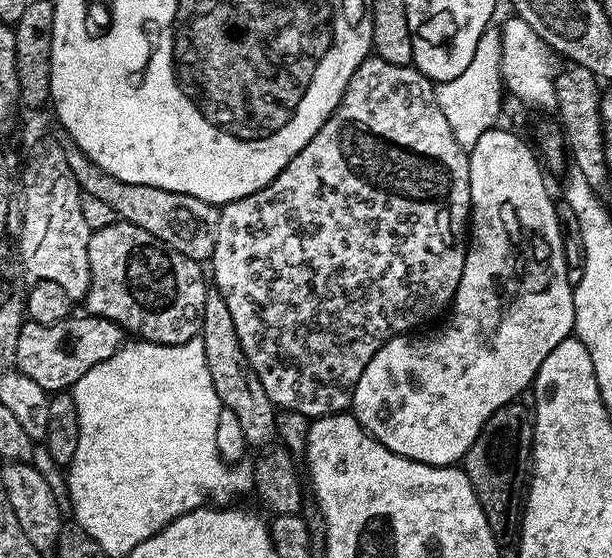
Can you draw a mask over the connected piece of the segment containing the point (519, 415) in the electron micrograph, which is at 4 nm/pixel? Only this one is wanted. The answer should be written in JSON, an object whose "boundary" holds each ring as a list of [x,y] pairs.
{"boundary":[[[512,402],[489,417],[481,434],[462,458],[463,473],[469,478],[491,529],[497,534],[503,534],[520,515],[521,501],[529,484],[534,438],[533,416],[528,405],[526,408],[523,402]]]}

